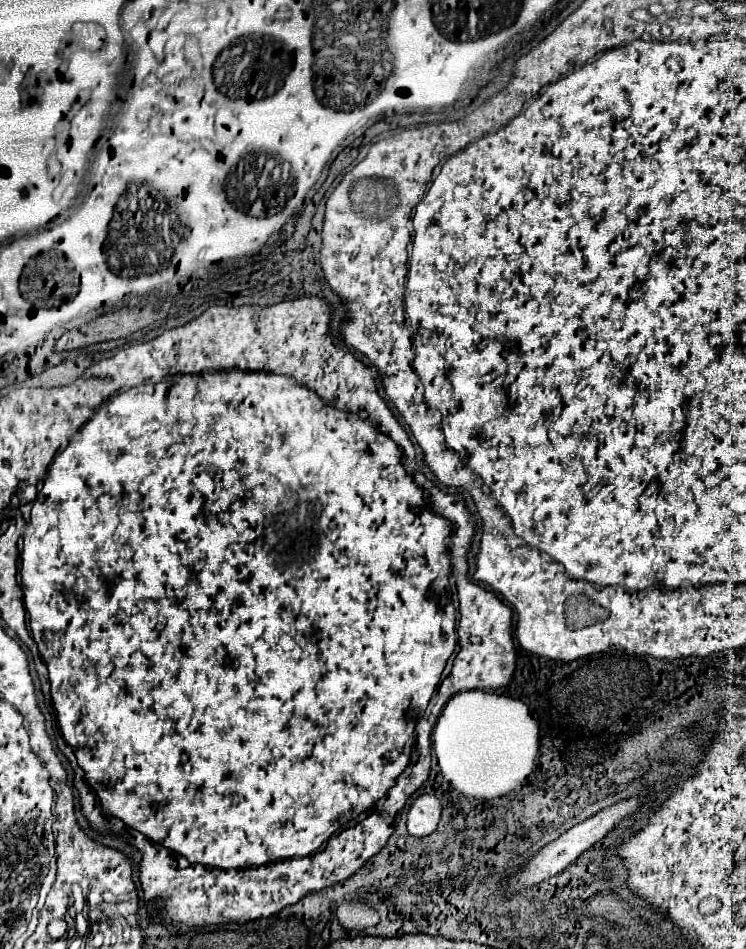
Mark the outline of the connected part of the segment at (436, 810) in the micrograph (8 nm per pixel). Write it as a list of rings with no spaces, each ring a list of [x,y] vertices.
[[[421,794],[413,800],[407,812],[407,830],[413,836],[427,836],[437,828],[441,816],[441,802],[433,794]]]

